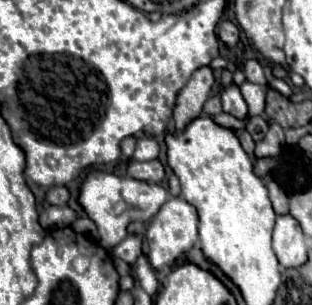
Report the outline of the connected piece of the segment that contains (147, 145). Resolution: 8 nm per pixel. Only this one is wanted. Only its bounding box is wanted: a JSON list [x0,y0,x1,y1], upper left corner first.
[134,137,158,161]

